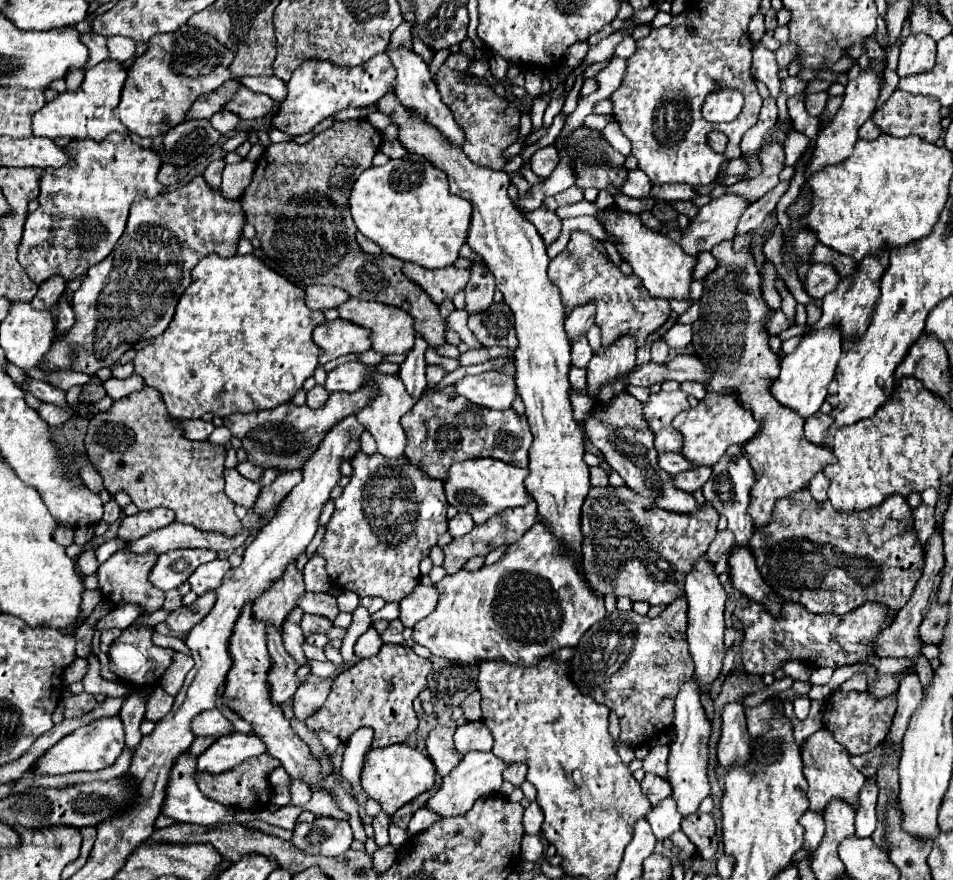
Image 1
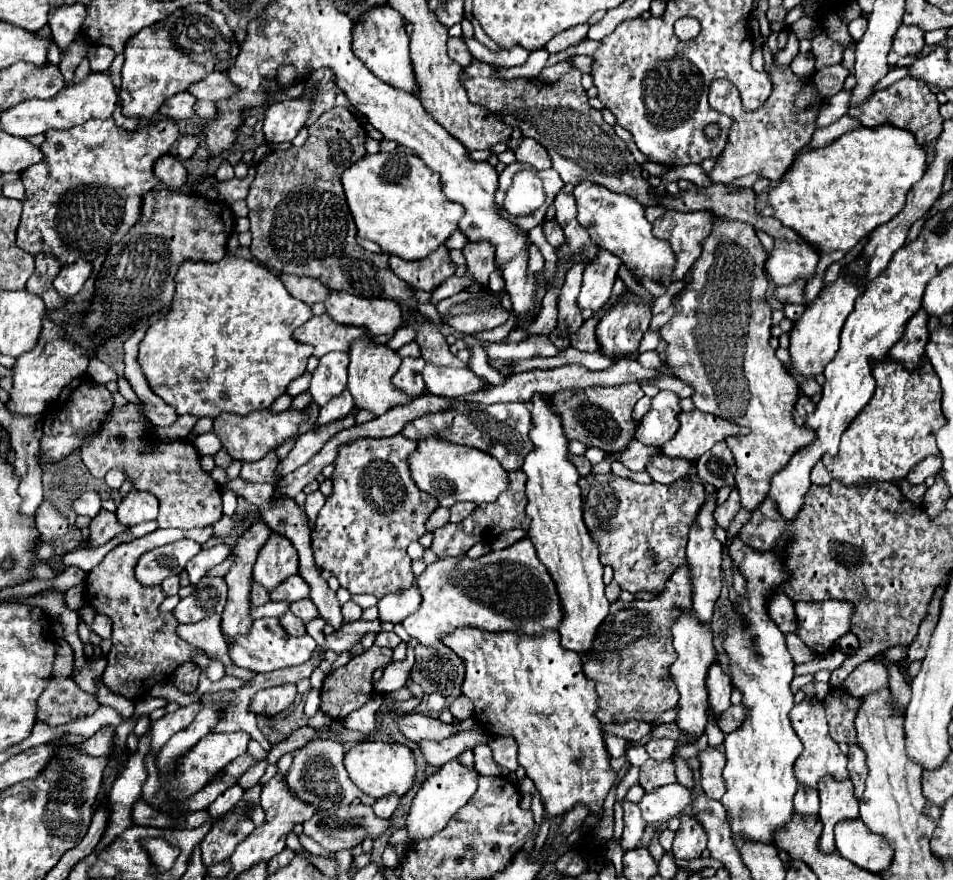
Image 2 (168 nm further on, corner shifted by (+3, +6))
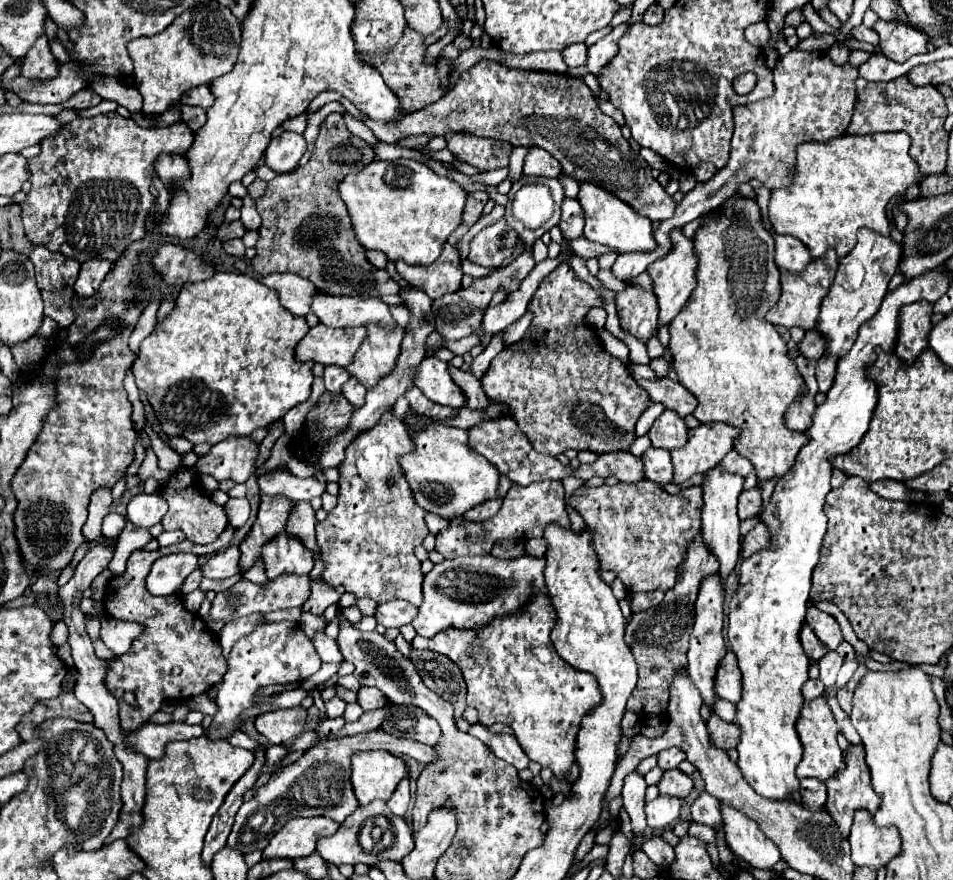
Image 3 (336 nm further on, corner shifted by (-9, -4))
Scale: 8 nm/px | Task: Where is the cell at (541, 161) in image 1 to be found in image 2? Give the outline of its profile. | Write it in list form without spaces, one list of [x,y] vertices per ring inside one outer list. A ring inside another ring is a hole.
[[[531,138],[521,140],[521,144],[515,150],[515,158],[517,158],[517,162],[533,164],[537,170],[551,168],[551,158],[549,158],[547,150],[539,142],[535,142]]]

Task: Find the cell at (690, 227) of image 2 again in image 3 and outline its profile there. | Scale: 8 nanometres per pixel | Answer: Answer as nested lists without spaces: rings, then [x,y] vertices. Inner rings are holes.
[[[673,228],[671,230],[671,250],[647,268],[649,276],[653,278],[653,284],[655,284],[653,292],[659,302],[659,324],[669,324],[679,314],[683,304],[689,300],[691,292],[695,290],[697,264],[699,260],[695,258],[695,252],[693,252],[693,240],[689,240],[683,234],[683,228]]]

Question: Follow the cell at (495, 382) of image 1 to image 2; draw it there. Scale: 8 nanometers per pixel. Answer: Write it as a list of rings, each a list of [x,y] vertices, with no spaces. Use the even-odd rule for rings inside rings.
[[[425,364],[421,370],[427,392],[445,398],[457,398],[477,392],[485,384],[469,368],[441,368],[435,364]]]

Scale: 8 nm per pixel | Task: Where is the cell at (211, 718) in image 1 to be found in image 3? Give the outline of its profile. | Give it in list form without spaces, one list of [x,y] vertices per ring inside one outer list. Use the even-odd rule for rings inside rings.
[[[169,722],[169,724],[143,724],[141,728],[127,732],[127,744],[137,750],[143,752],[149,760],[159,760],[165,754],[165,746],[169,742],[175,740],[189,740],[189,738],[197,738],[203,734],[203,726],[195,724],[189,726],[185,722],[177,724],[177,722]]]

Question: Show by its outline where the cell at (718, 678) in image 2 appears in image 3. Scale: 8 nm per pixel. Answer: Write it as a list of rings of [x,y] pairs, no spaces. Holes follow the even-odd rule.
[[[729,650],[721,660],[715,676],[715,692],[719,698],[737,704],[741,700],[741,676],[735,664],[735,654]]]

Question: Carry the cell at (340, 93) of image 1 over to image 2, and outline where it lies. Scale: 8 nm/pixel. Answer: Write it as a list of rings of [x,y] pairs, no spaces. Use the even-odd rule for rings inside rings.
[[[303,96],[269,106],[263,120],[265,144],[291,142],[303,128],[305,120],[309,118],[309,106],[311,100]]]

